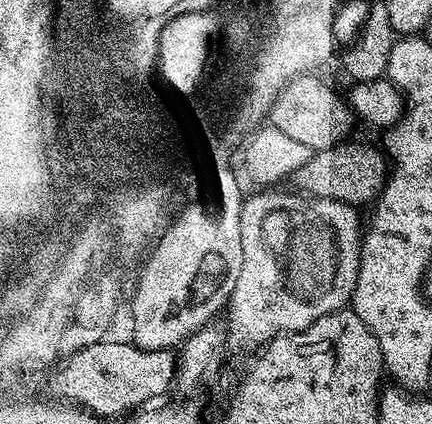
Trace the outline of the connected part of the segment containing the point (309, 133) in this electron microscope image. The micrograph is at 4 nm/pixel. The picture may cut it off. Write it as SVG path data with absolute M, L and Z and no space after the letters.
M315 74L299 75L278 93L272 106L271 126L282 129L286 137L306 145L313 152L328 150L349 138L354 124L354 112L343 98L340 99Z

